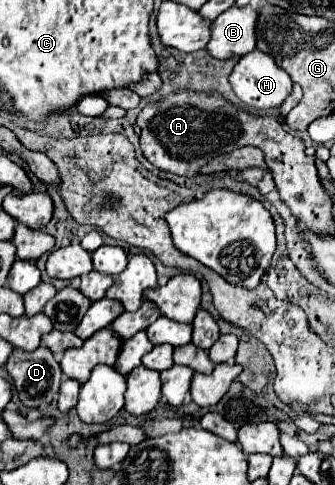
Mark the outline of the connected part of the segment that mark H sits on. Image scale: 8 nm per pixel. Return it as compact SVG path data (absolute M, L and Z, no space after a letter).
M252 50L250 54L246 54L238 60L238 64L234 66L234 70L230 74L230 84L232 84L234 94L246 106L250 106L254 110L280 108L286 102L286 98L292 94L292 86L294 86L290 74L286 74L286 70L282 70L270 54L262 54L260 50Z

